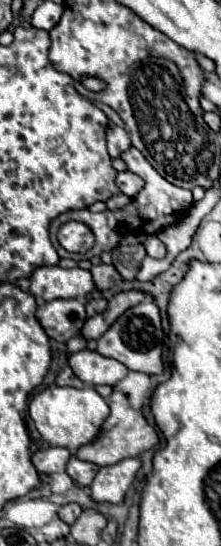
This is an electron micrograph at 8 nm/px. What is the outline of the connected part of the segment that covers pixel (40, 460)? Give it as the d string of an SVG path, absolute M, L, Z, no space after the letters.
M48 447L44 451L34 453L32 463L40 473L52 475L52 473L62 473L66 469L66 463L70 459L70 451L64 447Z

